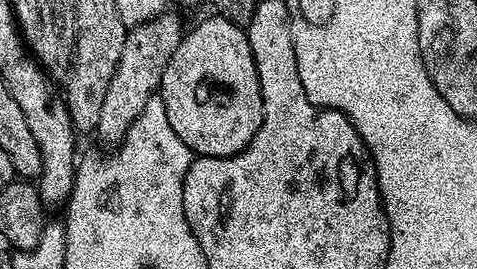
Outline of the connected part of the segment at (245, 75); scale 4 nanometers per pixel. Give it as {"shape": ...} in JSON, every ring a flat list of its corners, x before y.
{"shape":[[221,17,206,19,183,34,160,88,176,137,195,156,223,159,240,153,262,124,262,94,250,42,243,28]]}

